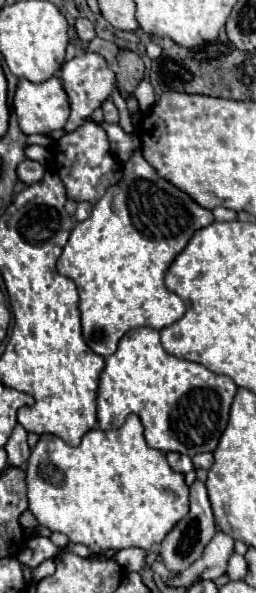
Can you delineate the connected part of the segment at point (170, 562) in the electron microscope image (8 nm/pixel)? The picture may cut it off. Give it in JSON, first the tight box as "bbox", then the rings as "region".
{"bbox":[160,481,216,573],"region":[[[194,481],[190,485],[190,511],[186,517],[182,517],[174,529],[166,535],[166,539],[160,545],[160,555],[164,565],[172,571],[172,573],[180,573],[186,567],[190,567],[196,559],[202,557],[206,545],[210,543],[210,539],[216,533],[216,521],[210,509],[210,501],[208,501],[208,493],[206,493],[206,485],[202,481]]]}

